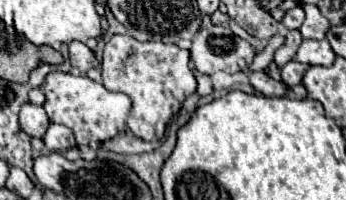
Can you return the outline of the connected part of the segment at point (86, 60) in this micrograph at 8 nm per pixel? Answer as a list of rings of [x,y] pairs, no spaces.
[[[77,40],[69,42],[69,60],[71,60],[71,66],[81,74],[85,74],[89,68],[99,66],[95,54],[83,42],[77,42]]]

